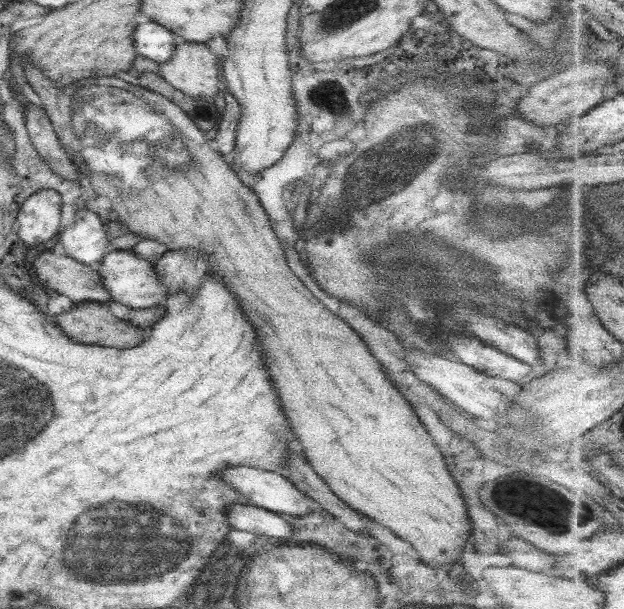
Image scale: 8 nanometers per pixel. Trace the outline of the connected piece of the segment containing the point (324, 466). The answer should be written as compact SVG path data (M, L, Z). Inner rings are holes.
M22 61L22 68L24 71L24 80L28 83L28 86L35 93L35 96L39 99L38 105L33 106L33 104L24 101L22 103L22 107L24 108L23 113L23 121L24 126L26 127L29 139L31 141L31 145L36 153L41 157L41 159L46 163L46 166L61 179L66 179L67 181L75 181L77 182L79 177L86 177L87 181L89 181L89 185L91 189L95 192L95 195L101 195L101 197L105 197L107 201L111 204L109 211L113 211L113 213L117 213L116 221L122 225L122 227L126 227L126 230L133 235L139 237L139 239L152 239L153 241L158 241L163 246L167 246L167 251L169 250L188 250L195 251L200 253L202 257L204 257L206 263L206 269L212 273L212 275L216 275L218 279L221 280L221 283L228 289L229 293L232 293L232 296L237 300L238 306L241 308L241 311L247 317L247 321L253 325L253 329L255 329L255 333L257 333L257 339L261 341L261 353L263 353L263 363L265 363L265 369L267 369L267 375L269 375L269 379L271 379L271 385L273 385L273 391L275 391L275 395L277 395L277 399L279 399L279 405L281 405L281 411L283 411L283 415L285 415L285 419L287 419L287 423L289 423L289 427L291 427L291 433L295 435L295 439L293 439L293 435L289 435L289 441L287 441L287 460L285 461L285 473L289 473L288 481L292 483L292 486L295 489L298 489L303 495L307 495L307 498L313 502L313 505L320 508L328 515L333 516L340 524L343 524L350 532L353 532L355 535L360 536L371 536L365 524L359 520L357 517L357 512L361 512L364 516L367 516L369 519L372 519L375 523L379 523L379 525L383 525L383 527L387 527L391 533L394 533L395 536L401 537L402 540L405 540L407 544L410 545L411 548L417 552L418 559L421 560L422 564L428 565L432 567L431 569L449 569L449 567L445 567L445 561L449 559L449 557L453 557L453 553L457 551L457 549L463 549L463 547L457 547L459 545L459 541L463 539L461 535L463 535L463 531L465 531L465 527L469 525L469 521L467 521L467 515L465 515L465 505L463 505L463 501L461 501L461 495L459 495L459 489L455 487L455 483L451 481L451 475L449 475L449 471L447 471L447 467L445 467L445 461L443 457L443 453L433 444L433 439L431 439L431 435L427 433L426 428L422 425L420 419L416 416L414 412L414 408L408 403L408 401L396 390L395 385L392 384L391 381L385 377L383 369L379 367L379 363L371 357L371 353L367 351L367 347L363 345L363 341L357 337L357 333L353 333L353 329L349 329L341 319L337 319L337 316L334 314L331 315L327 308L324 305L321 305L319 301L317 301L316 297L313 297L311 293L309 293L308 289L303 287L302 281L297 279L297 275L292 271L286 264L286 259L283 253L283 248L281 248L281 243L275 237L273 230L271 229L269 218L265 213L265 210L261 207L257 196L253 193L253 190L250 189L249 186L246 186L244 182L240 180L238 175L233 171L231 165L224 160L222 155L211 148L205 142L205 137L203 136L203 132L193 123L192 119L189 119L181 109L177 108L177 105L174 105L171 101L165 99L158 93L153 93L147 91L147 89L143 89L143 87L139 85L129 84L116 76L111 77L89 77L88 79L81 79L73 82L73 85L67 85L65 87L61 87L61 89L57 89L55 84L48 78L44 76L44 73L40 72L40 69L36 68L36 65L32 65L32 63L28 63L28 61Z

